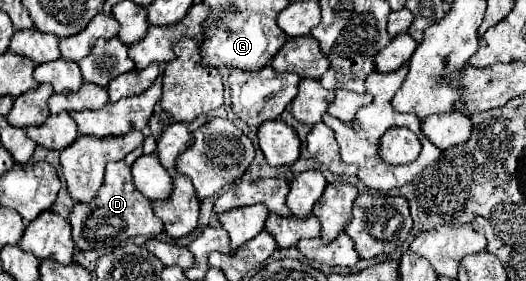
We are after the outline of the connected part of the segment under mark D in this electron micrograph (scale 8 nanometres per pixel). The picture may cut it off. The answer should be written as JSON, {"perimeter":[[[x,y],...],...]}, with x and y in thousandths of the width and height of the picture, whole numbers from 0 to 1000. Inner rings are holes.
{"perimeter":[[[236,573],[202,587],[198,658],[186,673],[179,715],[144,722],[129,786],[137,808],[137,851],[152,893],[171,893],[171,886],[194,893],[205,879],[221,879],[228,858],[247,843],[300,836],[312,822],[308,786],[285,737],[285,708],[278,708],[255,665],[247,594]]]}

